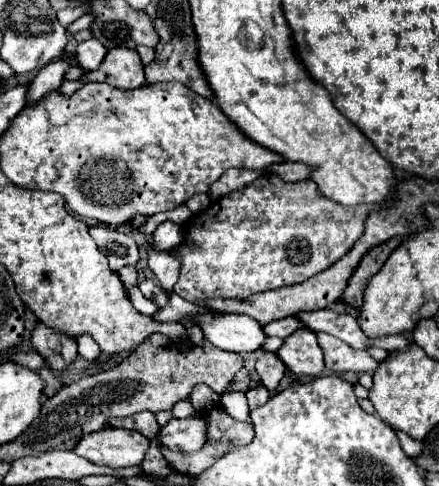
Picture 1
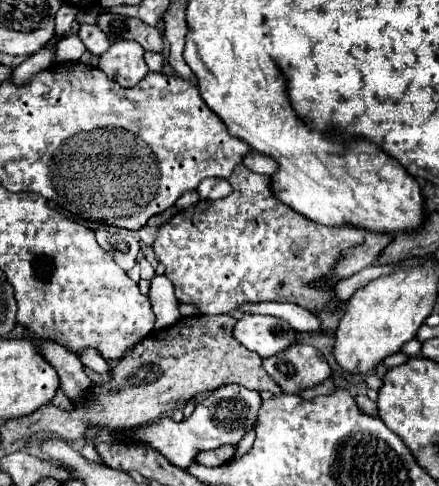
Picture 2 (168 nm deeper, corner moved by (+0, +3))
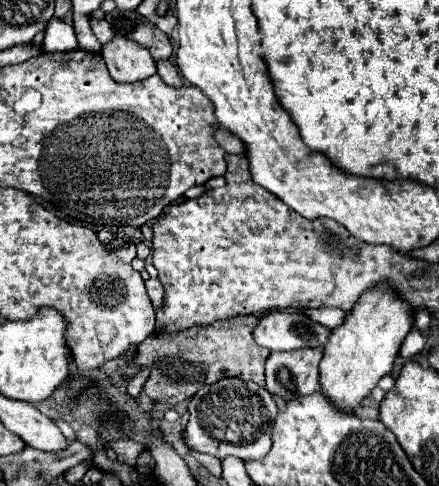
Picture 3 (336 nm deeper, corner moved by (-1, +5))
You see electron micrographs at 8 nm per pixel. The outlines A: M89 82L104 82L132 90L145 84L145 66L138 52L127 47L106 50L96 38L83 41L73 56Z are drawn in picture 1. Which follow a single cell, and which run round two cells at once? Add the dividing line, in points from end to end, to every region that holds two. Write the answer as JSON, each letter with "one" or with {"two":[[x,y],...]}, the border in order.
{"A":{"two":[[107,50],[99,66],[86,72]]}}

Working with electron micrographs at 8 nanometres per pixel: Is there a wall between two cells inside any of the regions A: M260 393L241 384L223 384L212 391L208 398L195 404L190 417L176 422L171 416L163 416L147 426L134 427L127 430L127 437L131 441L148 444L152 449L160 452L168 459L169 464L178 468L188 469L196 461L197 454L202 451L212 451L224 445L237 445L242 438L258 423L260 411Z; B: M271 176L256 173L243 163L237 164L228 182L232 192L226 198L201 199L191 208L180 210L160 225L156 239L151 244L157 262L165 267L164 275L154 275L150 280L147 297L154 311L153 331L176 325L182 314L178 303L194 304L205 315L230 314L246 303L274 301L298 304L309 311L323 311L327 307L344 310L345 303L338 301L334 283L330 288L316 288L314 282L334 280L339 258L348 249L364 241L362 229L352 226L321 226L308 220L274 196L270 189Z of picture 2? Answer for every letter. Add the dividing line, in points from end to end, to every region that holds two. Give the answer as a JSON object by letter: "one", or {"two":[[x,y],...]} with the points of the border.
{"A":"one","B":{"two":[[165,275],[173,285],[174,294],[178,302]]}}

